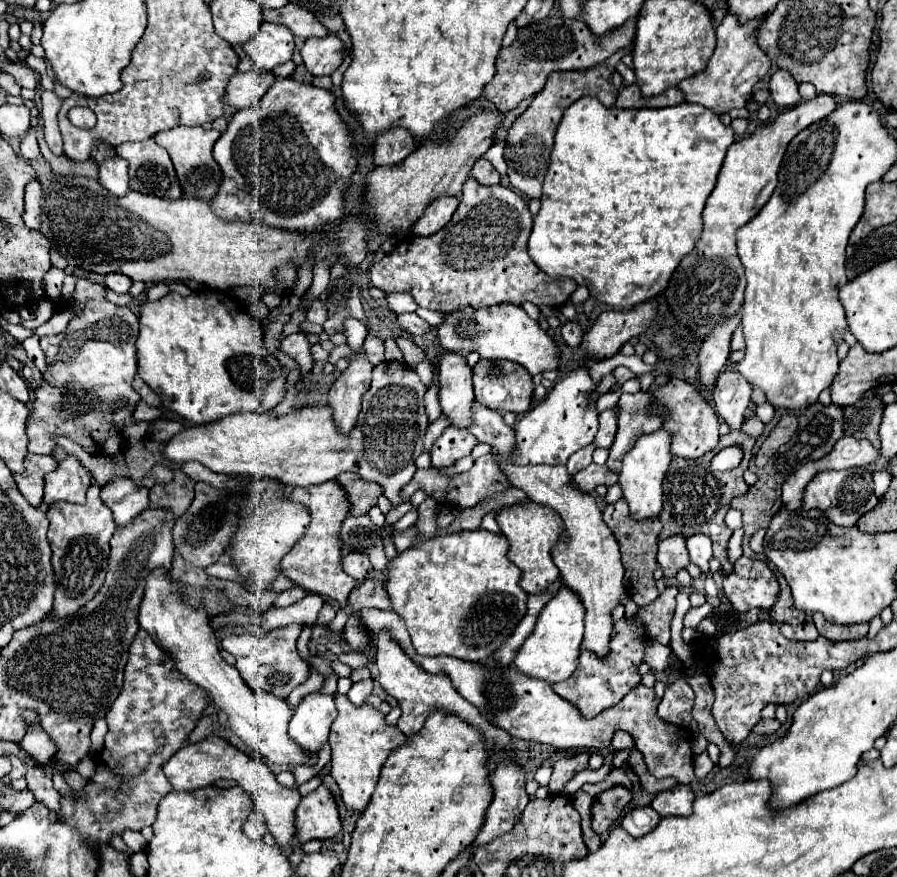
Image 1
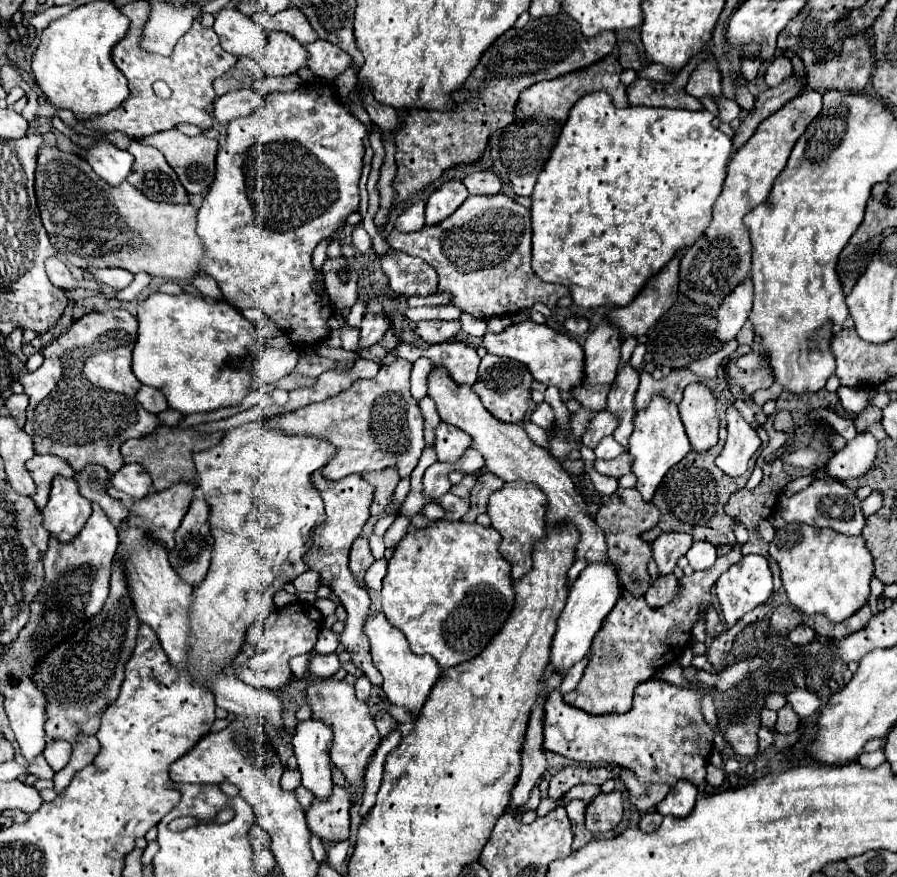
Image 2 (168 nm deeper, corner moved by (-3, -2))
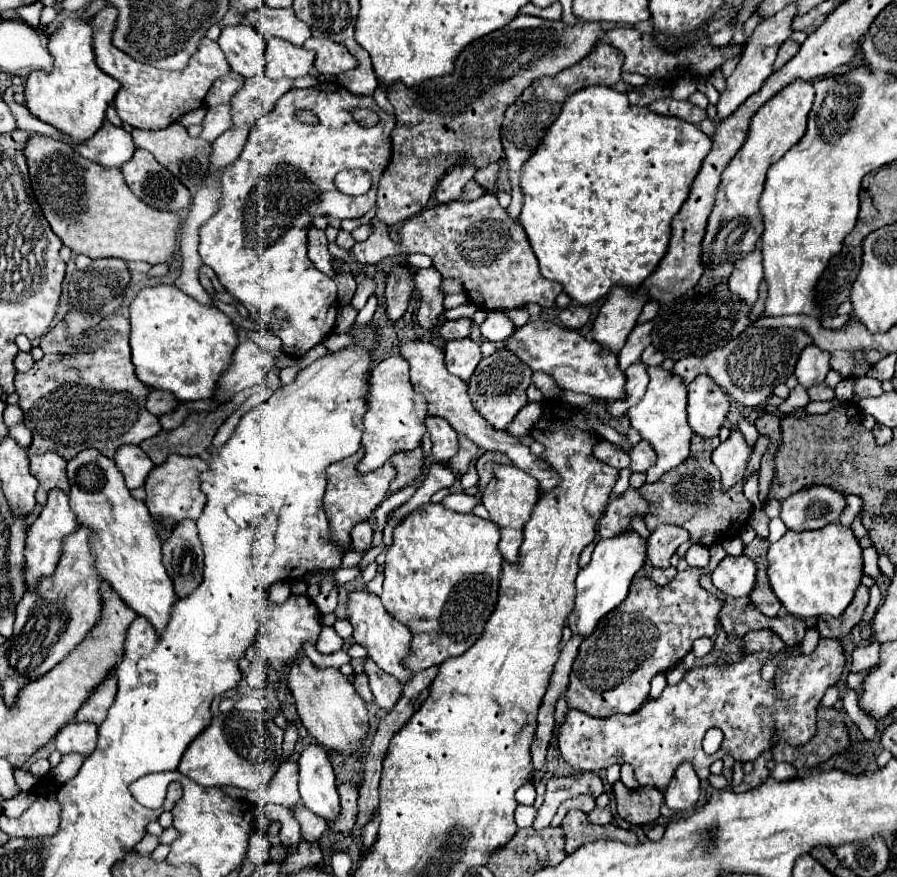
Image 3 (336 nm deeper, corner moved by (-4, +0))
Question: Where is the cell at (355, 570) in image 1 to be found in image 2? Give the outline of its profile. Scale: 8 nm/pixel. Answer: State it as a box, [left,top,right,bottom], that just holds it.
[349,537,373,575]

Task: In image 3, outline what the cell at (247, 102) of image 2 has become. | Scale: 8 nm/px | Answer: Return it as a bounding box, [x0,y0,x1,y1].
[200,105,232,141]

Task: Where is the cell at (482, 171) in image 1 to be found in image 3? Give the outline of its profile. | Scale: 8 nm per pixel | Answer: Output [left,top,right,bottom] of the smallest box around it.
[460,179,484,201]

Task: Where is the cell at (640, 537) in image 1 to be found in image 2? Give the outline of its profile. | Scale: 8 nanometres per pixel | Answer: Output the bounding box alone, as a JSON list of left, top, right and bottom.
[595,489,659,597]

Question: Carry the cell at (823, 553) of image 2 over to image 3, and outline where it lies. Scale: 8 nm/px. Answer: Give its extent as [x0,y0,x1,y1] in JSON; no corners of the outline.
[768,523,862,617]

